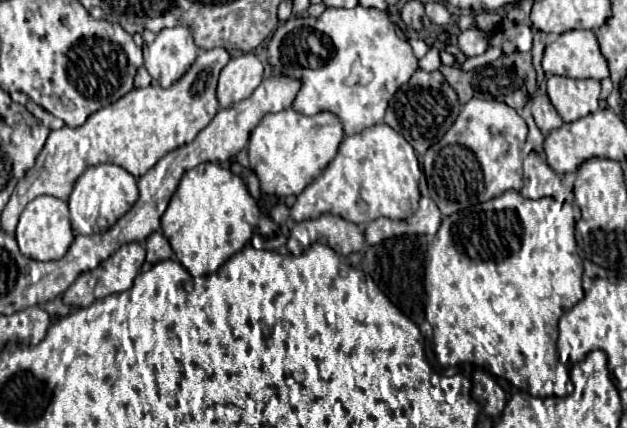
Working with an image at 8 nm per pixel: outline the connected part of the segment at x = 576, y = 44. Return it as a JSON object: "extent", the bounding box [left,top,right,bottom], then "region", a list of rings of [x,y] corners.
{"extent":[543,31,609,79],"region":[[[567,31],[559,35],[557,41],[549,43],[543,55],[545,73],[557,73],[573,79],[605,79],[609,77],[609,67],[601,49],[597,47],[595,33],[587,31]]]}

